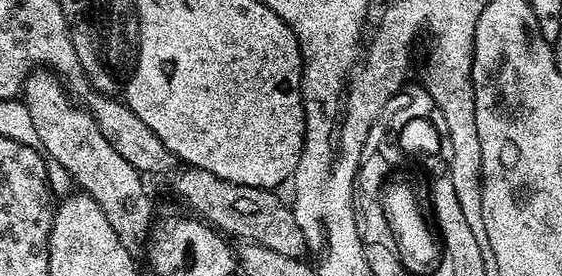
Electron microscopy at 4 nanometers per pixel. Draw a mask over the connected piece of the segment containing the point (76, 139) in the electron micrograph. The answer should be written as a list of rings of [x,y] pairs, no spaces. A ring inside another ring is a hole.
[[[39,68],[28,73],[21,91],[22,101],[29,108],[29,116],[33,116],[37,137],[43,145],[42,153],[54,165],[56,162],[61,169],[67,170],[68,176],[83,189],[80,191],[95,201],[95,205],[101,208],[105,220],[109,222],[109,228],[117,232],[119,245],[126,248],[128,255],[135,256],[139,244],[148,239],[148,232],[153,224],[151,198],[143,187],[144,175],[133,168],[129,160],[117,156],[113,144],[109,144],[109,140],[101,136],[101,128],[94,118],[84,107],[82,110],[71,103],[70,96],[63,91],[58,80],[60,81],[54,73]]]

